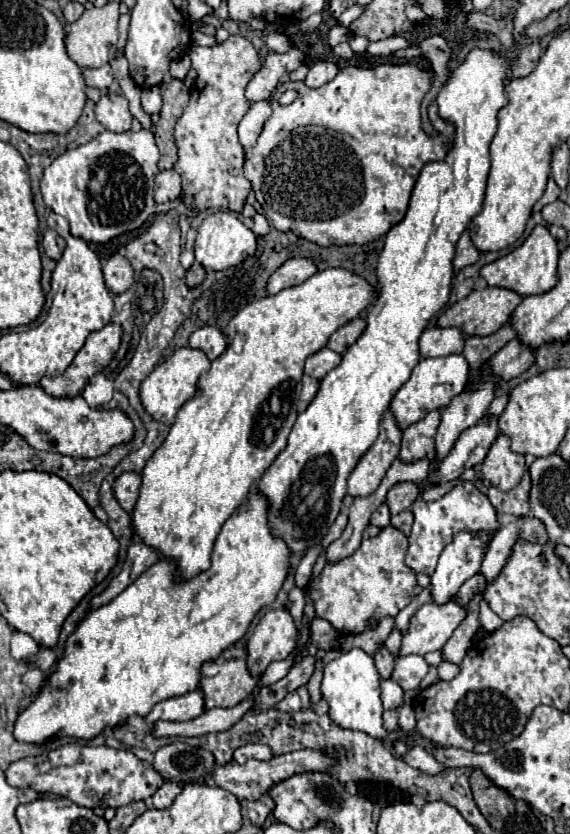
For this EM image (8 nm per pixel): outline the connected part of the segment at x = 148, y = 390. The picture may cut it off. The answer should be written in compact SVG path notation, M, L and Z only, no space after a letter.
M176 348L170 358L166 358L162 364L158 364L140 384L140 400L144 410L154 418L162 420L164 424L172 426L176 420L176 412L182 408L184 402L188 402L198 388L198 378L202 372L210 368L210 360L204 356L204 352L194 348Z

